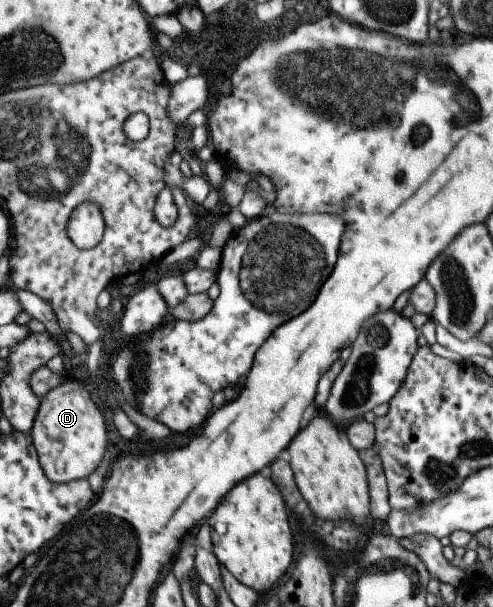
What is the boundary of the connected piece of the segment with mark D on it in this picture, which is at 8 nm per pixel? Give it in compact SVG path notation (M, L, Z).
M65 379L59 387L41 399L40 411L38 411L31 437L39 454L42 469L48 479L52 483L66 484L87 479L100 467L106 447L108 447L108 425L106 425L104 413L94 403L90 391L78 381Z

